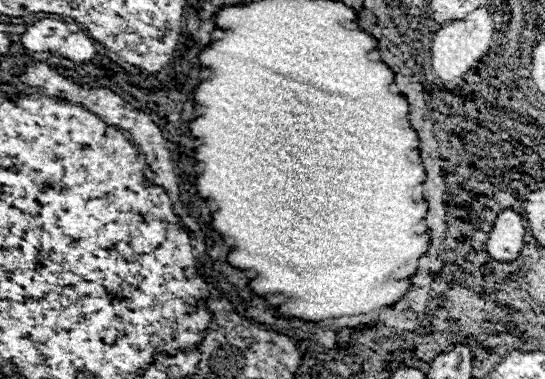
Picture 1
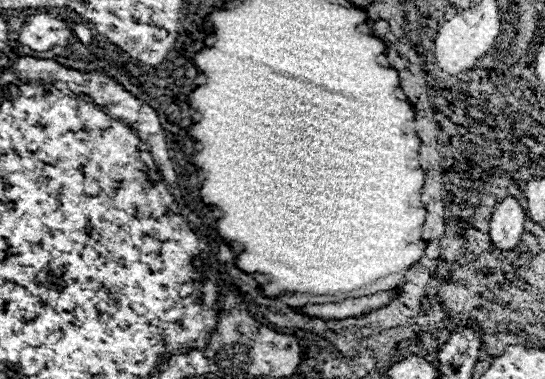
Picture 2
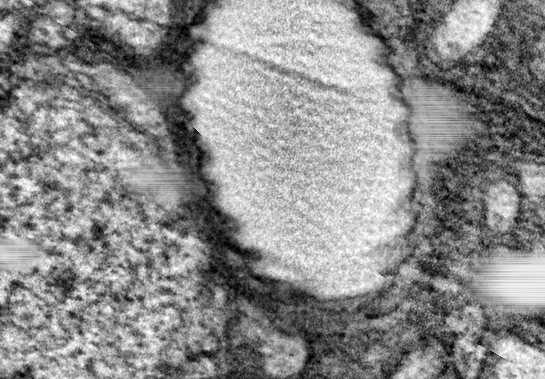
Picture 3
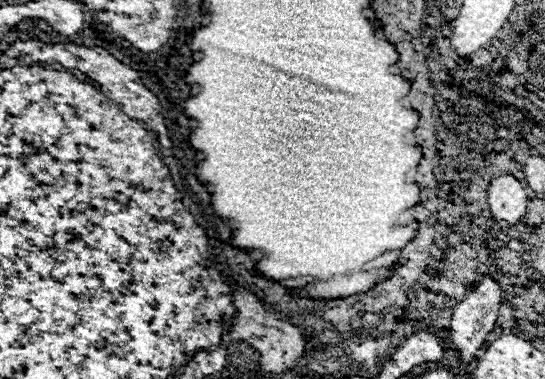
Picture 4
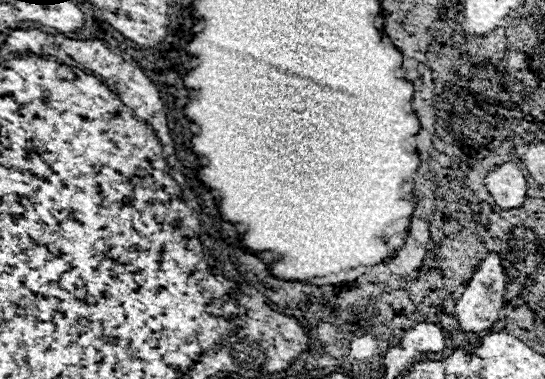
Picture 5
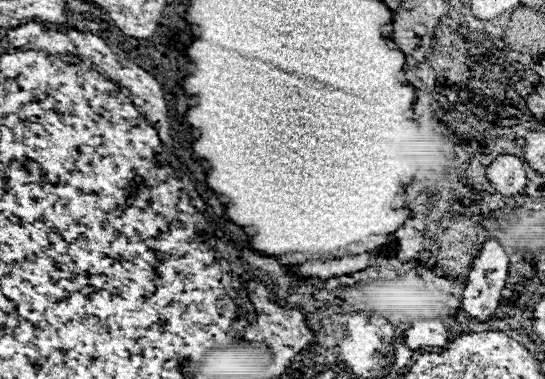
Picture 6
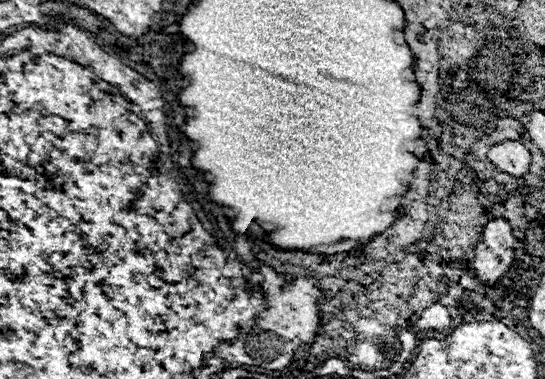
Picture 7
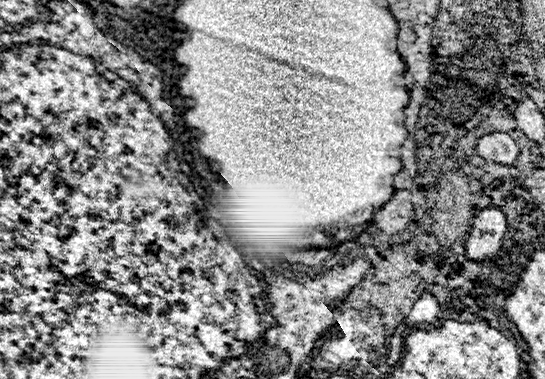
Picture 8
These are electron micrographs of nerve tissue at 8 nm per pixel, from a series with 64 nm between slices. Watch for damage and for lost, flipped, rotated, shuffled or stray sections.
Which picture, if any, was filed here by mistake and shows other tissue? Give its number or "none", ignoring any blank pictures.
none

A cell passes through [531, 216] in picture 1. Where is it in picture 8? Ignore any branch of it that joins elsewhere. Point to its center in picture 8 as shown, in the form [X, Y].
[533, 123]

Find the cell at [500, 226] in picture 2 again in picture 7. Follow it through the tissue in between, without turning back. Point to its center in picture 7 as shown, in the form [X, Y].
[513, 157]

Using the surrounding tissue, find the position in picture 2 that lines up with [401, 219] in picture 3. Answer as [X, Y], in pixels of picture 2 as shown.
[408, 223]

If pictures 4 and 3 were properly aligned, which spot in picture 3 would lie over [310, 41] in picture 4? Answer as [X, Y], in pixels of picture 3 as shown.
[303, 37]

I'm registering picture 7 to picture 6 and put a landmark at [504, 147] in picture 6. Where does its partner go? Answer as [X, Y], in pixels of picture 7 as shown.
[508, 139]

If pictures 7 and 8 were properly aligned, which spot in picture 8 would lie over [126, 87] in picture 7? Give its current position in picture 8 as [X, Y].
[137, 86]

